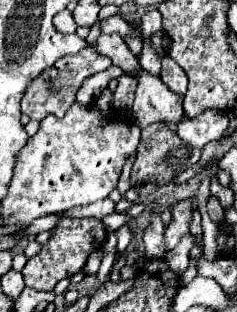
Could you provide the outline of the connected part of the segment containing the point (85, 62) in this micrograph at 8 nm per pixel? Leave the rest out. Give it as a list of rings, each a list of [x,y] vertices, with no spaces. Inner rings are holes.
[[[87,46],[79,54],[75,54],[75,56],[61,58],[59,62],[55,62],[55,66],[51,66],[49,70],[45,70],[41,76],[37,76],[31,82],[31,86],[27,88],[27,92],[25,92],[23,100],[21,100],[23,114],[29,116],[31,120],[41,120],[47,114],[55,114],[57,118],[61,118],[69,110],[69,106],[75,102],[75,92],[81,86],[81,82],[87,76],[97,74],[97,72],[109,68],[109,66],[111,66],[111,58],[99,54],[95,50],[95,46]]]

